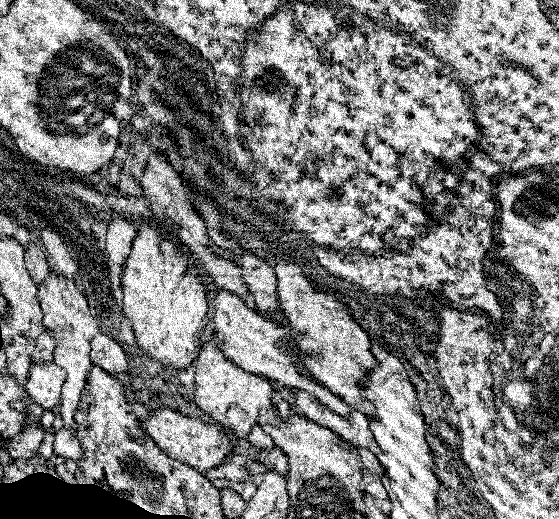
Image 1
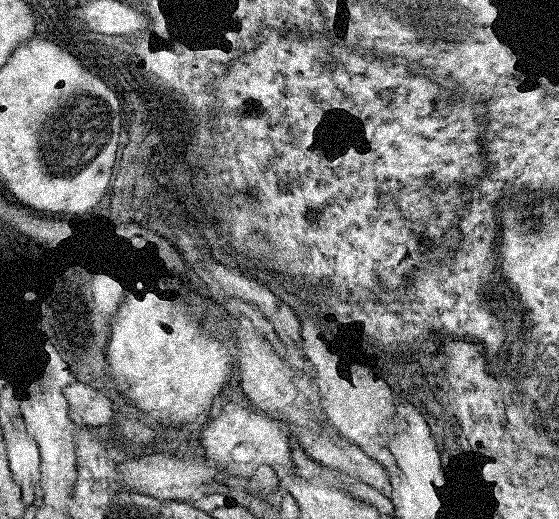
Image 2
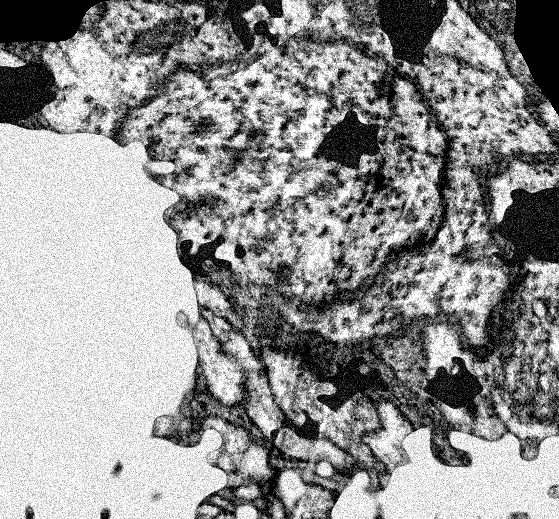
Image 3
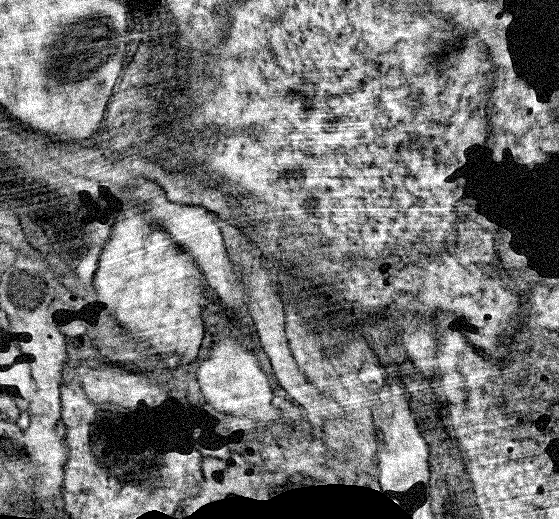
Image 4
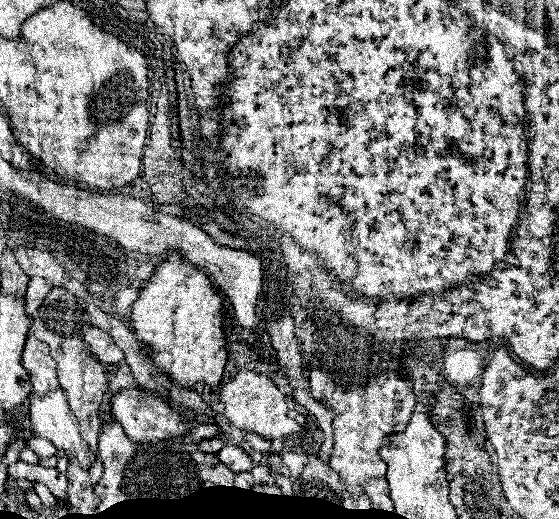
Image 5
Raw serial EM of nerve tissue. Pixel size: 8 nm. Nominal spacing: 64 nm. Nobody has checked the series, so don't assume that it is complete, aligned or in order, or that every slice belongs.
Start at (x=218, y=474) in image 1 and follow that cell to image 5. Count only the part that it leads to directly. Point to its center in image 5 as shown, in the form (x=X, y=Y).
(x=210, y=446)

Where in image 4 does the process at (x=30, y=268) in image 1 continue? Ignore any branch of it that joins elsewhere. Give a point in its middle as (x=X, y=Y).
(x=6, y=255)

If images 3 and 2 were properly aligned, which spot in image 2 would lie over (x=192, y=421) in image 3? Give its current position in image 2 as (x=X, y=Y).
(x=212, y=413)

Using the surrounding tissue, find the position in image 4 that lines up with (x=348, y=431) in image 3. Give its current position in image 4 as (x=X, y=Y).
(x=352, y=391)

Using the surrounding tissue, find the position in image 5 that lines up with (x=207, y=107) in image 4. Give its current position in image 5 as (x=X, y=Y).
(x=237, y=153)

